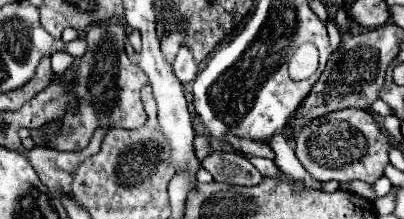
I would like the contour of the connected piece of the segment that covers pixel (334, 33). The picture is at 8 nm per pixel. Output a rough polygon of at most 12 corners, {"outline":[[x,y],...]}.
{"outline":[[328,18],[326,28],[330,39],[331,53],[340,46],[340,30],[334,20]]}

